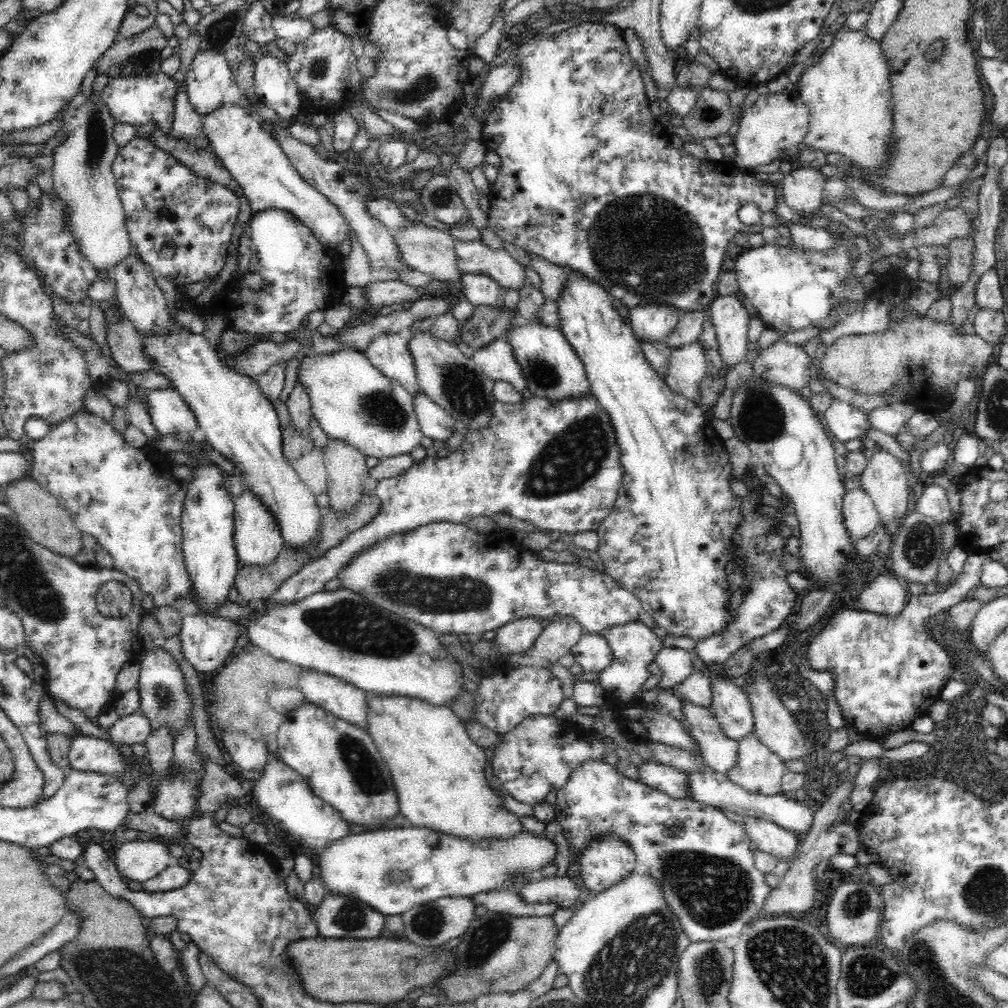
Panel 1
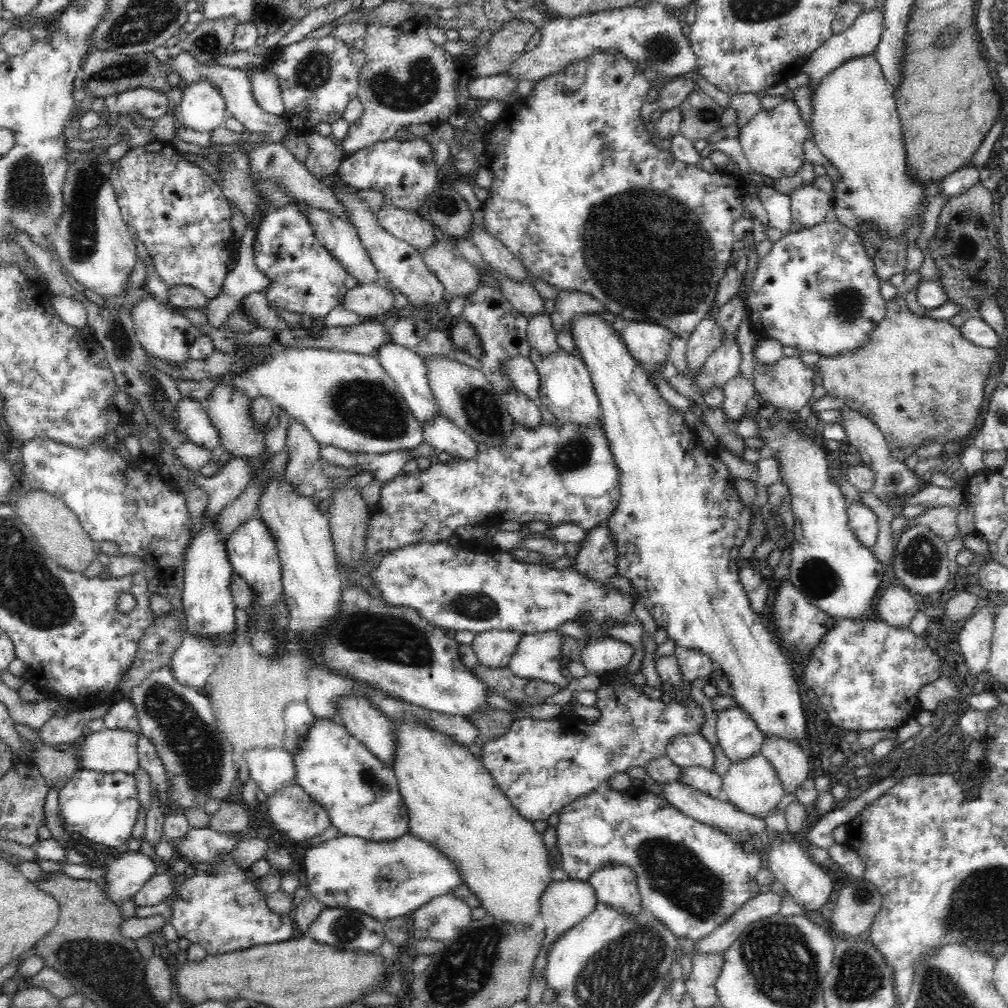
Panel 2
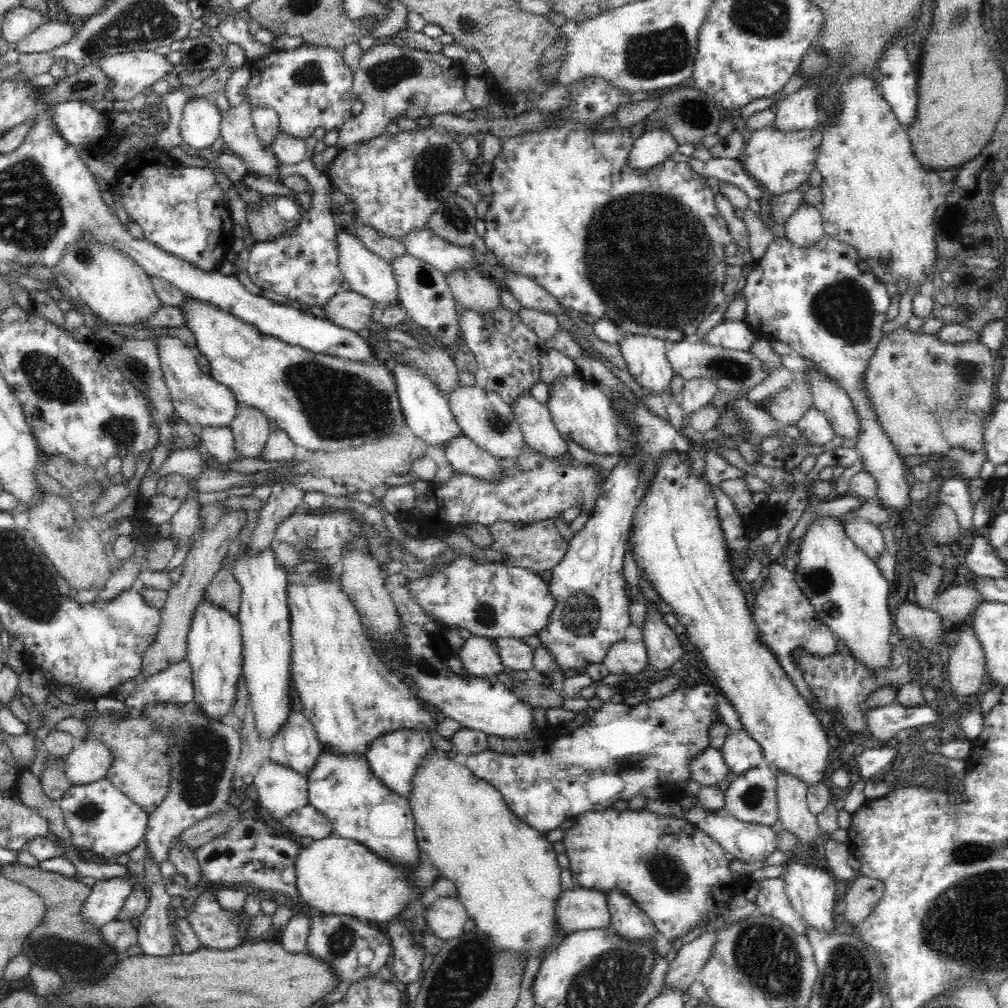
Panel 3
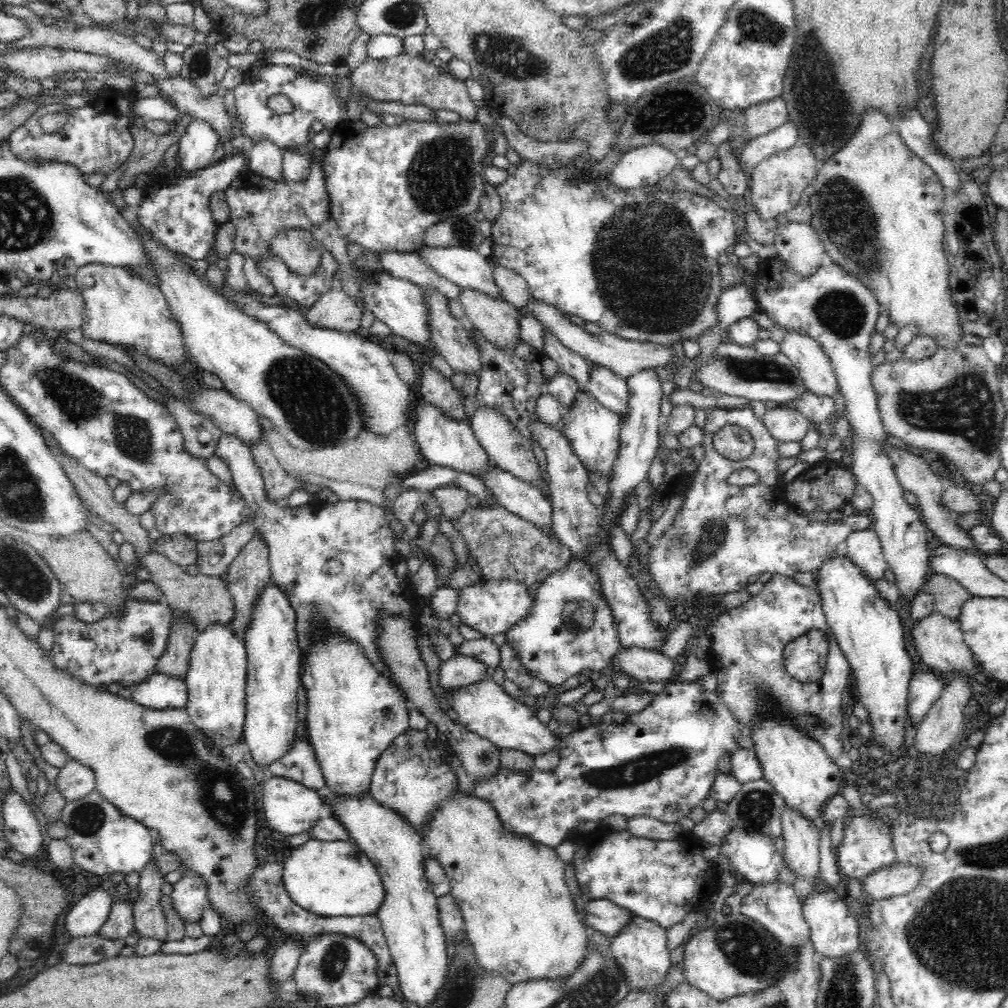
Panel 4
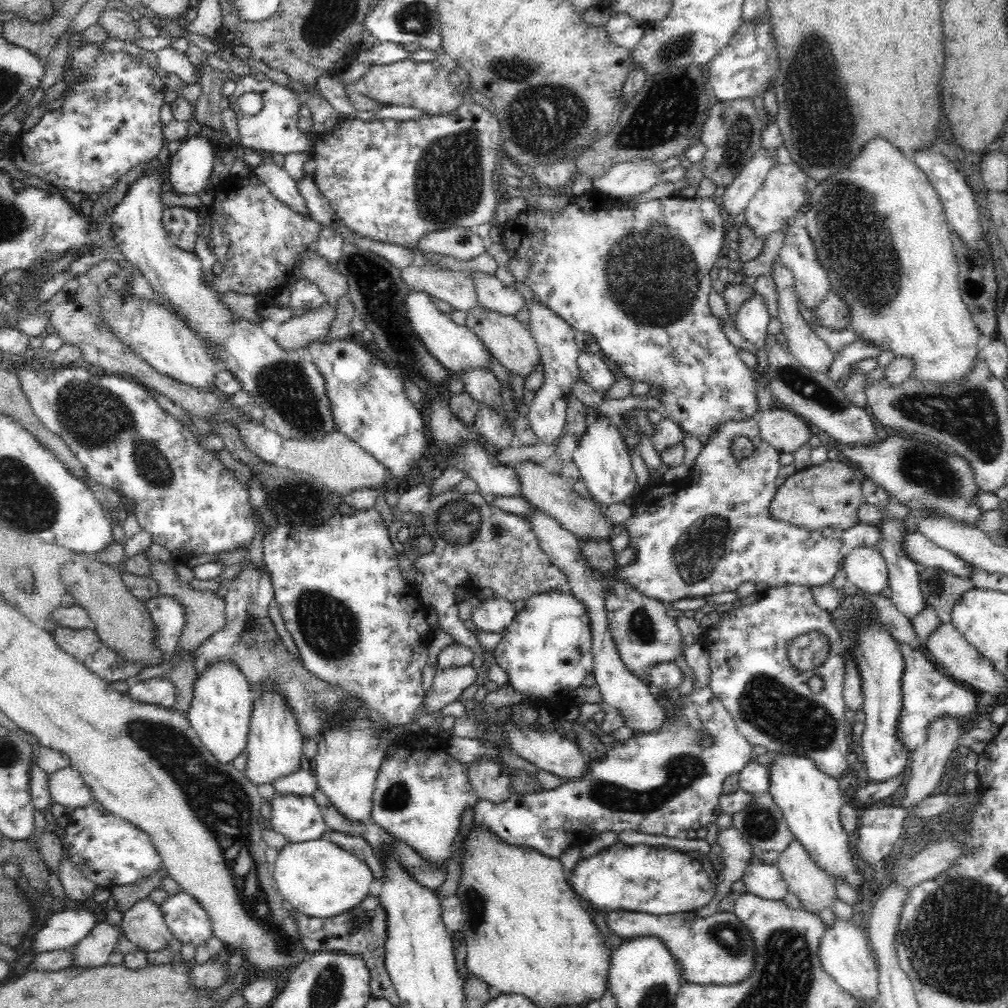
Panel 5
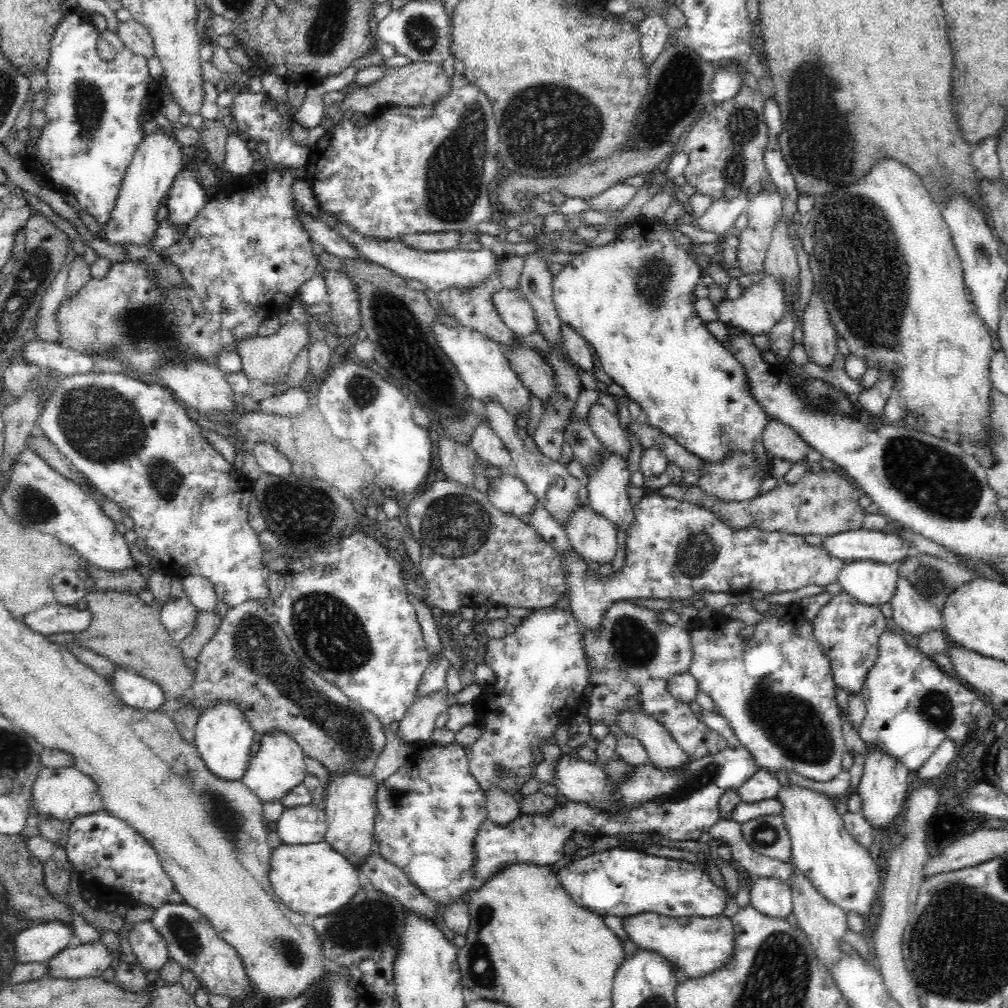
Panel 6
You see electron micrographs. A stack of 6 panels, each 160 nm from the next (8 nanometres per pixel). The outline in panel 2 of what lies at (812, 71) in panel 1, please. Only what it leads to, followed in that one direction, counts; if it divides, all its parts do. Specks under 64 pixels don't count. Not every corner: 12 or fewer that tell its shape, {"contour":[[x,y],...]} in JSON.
{"contour":[[876,57],[825,76],[814,142],[836,171],[830,218],[906,268],[927,183],[907,171]]}

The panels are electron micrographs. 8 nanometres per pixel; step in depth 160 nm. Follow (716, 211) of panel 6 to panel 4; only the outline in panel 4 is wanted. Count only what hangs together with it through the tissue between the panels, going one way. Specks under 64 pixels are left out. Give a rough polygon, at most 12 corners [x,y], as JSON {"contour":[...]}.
{"contour":[[787,119],[769,134],[752,139],[740,158],[748,188],[758,163],[797,144]]}

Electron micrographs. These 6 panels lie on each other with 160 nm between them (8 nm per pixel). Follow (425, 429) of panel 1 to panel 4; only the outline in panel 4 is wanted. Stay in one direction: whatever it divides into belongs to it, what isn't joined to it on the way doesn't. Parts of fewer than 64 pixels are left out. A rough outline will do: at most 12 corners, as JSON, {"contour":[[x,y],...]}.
{"contour":[[498,466],[484,485],[496,504],[554,536],[551,499]]}

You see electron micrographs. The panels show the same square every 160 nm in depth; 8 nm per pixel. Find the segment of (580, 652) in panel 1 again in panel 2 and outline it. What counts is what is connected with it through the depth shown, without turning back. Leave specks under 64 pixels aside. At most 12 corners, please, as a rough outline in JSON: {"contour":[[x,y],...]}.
{"contour":[[620,639],[588,643],[582,663],[593,675],[630,664],[634,647]]}

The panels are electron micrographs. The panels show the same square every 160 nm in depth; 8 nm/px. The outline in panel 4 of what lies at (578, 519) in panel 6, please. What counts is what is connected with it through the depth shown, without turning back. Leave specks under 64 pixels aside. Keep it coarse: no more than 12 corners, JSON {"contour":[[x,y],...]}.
{"contour":[[481,406],[471,427],[500,470],[542,492],[529,436]]}

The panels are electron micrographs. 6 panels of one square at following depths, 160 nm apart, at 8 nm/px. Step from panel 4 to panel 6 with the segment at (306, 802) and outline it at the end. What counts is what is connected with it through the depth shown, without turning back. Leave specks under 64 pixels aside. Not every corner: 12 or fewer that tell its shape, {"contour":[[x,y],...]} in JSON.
{"contour":[[321,806],[285,808],[276,824],[283,844],[325,841]]}

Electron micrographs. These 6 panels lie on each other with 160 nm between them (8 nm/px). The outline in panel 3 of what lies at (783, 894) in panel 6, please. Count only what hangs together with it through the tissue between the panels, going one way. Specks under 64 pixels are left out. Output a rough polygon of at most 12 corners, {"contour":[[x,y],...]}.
{"contour":[[725,808],[685,811],[704,831],[744,864],[762,863],[777,850],[769,826],[740,822]]}

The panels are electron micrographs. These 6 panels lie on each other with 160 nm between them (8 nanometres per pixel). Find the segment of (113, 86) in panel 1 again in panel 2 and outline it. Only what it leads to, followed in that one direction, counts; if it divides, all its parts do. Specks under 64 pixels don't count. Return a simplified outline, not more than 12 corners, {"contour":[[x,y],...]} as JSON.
{"contour":[[136,88],[104,98],[112,114],[155,120],[168,111],[166,93]]}

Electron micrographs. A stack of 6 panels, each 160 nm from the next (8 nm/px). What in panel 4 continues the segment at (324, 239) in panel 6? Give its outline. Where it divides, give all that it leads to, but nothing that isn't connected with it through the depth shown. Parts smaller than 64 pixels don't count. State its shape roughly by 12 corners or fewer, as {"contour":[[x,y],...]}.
{"contour":[[268,140],[246,152],[244,173],[282,184],[283,151]]}

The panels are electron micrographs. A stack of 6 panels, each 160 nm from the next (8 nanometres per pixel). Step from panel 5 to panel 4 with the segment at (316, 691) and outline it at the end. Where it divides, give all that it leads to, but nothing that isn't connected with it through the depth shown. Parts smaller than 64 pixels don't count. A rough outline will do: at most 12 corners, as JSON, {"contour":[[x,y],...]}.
{"contour":[[256,533],[227,569],[232,632],[245,642],[251,610],[271,580]]}

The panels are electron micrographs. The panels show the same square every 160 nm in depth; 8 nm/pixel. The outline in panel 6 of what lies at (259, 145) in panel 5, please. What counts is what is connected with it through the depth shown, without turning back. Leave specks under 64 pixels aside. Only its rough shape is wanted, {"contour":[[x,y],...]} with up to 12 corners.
{"contour":[[247,90],[231,104],[242,134],[268,144],[273,166],[306,167],[276,102]]}

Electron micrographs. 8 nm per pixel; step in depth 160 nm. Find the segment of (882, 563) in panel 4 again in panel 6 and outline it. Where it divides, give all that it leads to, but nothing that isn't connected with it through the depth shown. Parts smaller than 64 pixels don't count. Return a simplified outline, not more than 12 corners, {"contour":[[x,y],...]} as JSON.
{"contour":[[873,560],[845,563],[842,591],[879,607],[891,602],[894,565]]}

